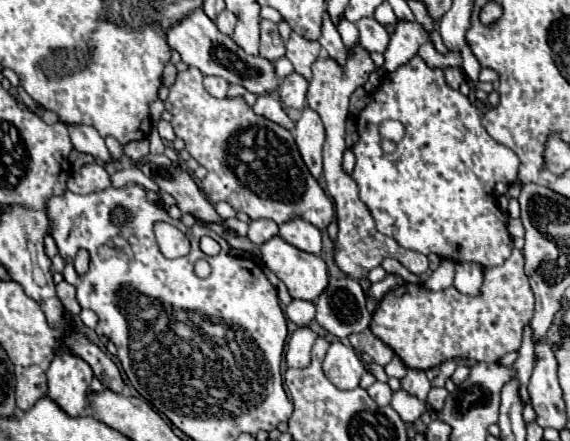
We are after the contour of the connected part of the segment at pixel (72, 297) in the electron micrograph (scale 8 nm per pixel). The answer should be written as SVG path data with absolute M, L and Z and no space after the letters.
M61 282L56 286L56 292L64 307L72 315L78 315L82 311L82 307L80 307L80 303L76 299L76 291L74 291L73 285L67 282Z

